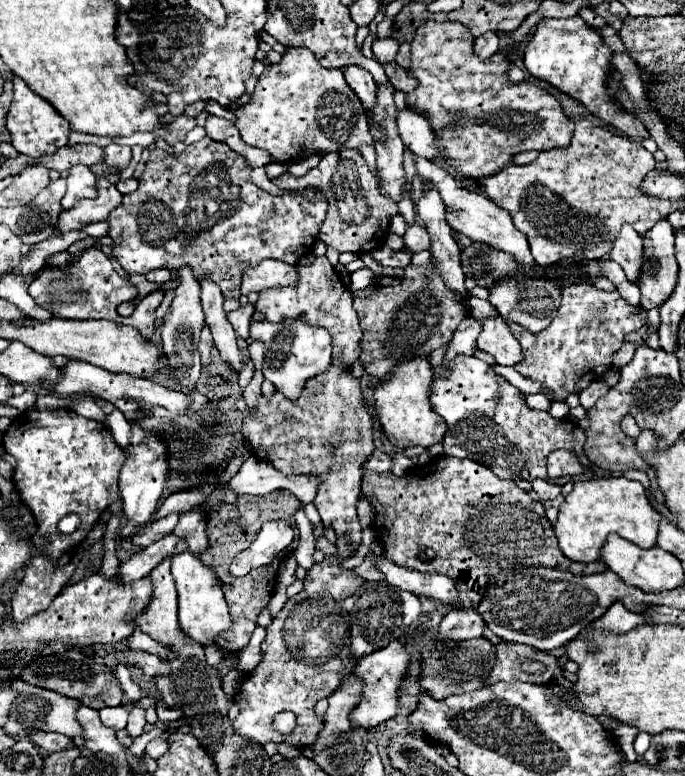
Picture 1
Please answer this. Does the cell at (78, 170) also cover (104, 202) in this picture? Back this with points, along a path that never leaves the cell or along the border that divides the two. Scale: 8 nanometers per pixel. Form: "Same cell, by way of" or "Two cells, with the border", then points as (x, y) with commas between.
Two cells, with the border (63, 211), (71, 210), (74, 207), (74, 204), (77, 204), (80, 200), (96, 198), (97, 179)

